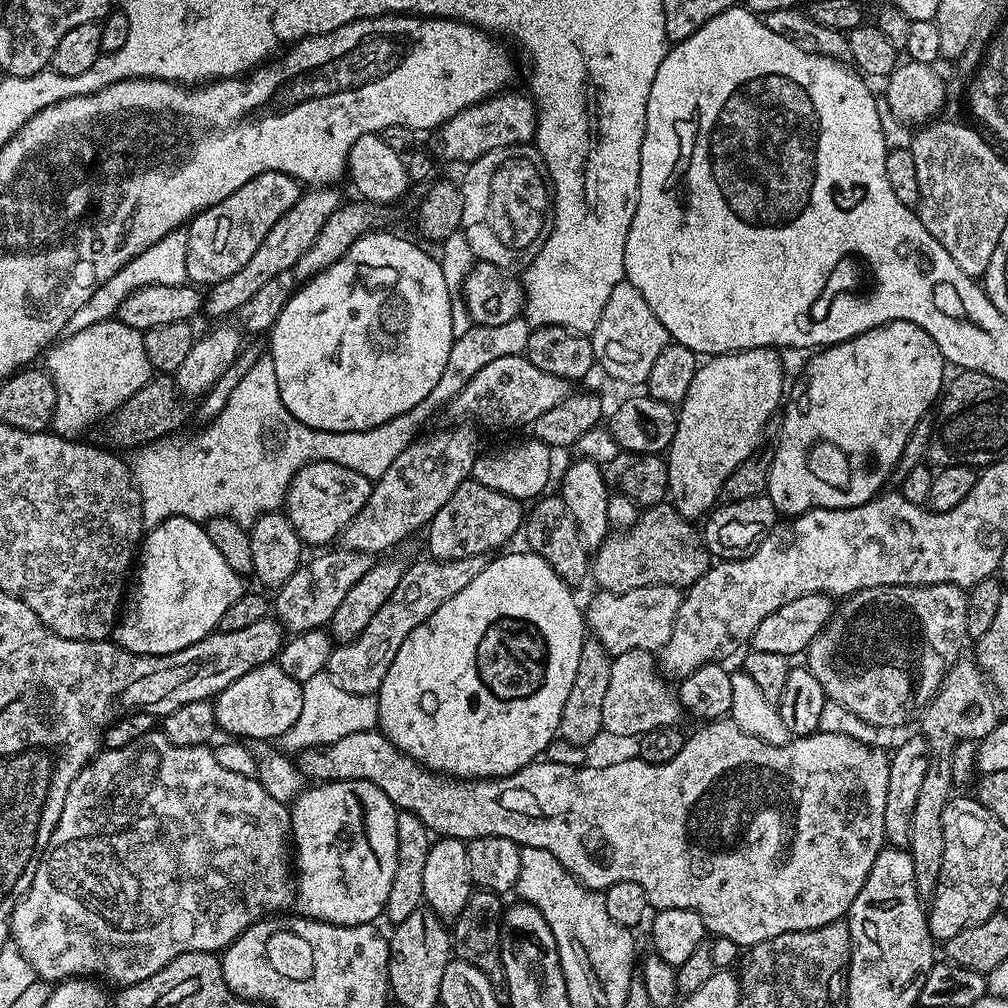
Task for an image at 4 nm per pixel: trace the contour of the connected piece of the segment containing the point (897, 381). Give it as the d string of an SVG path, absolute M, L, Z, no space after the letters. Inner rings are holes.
M901 320L882 322L878 328L866 328L862 334L849 336L846 342L821 347L813 356L816 357L804 368L804 380L798 381L793 388L791 385L790 395L787 397L786 407L782 412L784 425L780 431L780 439L776 441L772 454L766 495L772 499L777 513L780 514L784 514L784 512L799 514L807 512L809 508L856 508L859 504L864 503L866 498L873 495L872 488L881 487L880 489L883 489L885 487L883 484L887 482L888 476L890 480L893 475L898 458L906 446L906 438L910 438L914 426L929 415L928 407L932 403L933 407L941 399L942 389L946 384L946 379L944 380L946 361L936 347L934 338L930 338L930 334L926 334L926 330Z

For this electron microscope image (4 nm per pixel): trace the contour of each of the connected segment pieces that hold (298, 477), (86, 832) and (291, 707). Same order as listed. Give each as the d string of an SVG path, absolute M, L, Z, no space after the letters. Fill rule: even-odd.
M314 460L294 474L286 497L286 515L305 545L331 545L328 543L335 541L344 527L356 517L358 510L366 506L372 485L373 481L358 474L358 470L350 470L334 462Z
M153 730L142 734L142 738L134 738L130 746L104 748L80 771L78 778L74 778L66 794L62 814L36 867L34 882L12 911L11 943L15 944L22 958L30 962L37 977L45 982L99 978L101 981L113 980L116 986L142 982L150 978L150 974L158 974L162 966L187 952L219 953L233 944L251 924L261 918L271 917L285 909L282 907L286 904L293 903L294 880L290 875L291 830L292 817L289 809L270 798L270 794L262 790L259 779L226 770L226 766L218 762L215 751L208 744L178 746L170 742L170 738L166 738L164 731Z
M279 663L263 664L250 670L250 674L242 674L242 678L238 678L238 682L230 682L230 686L226 686L226 690L217 694L214 698L216 726L221 733L229 732L232 735L229 737L232 738L243 738L248 742L272 742L275 741L275 736L276 739L283 738L290 730L290 726L294 726L294 722L298 722L298 714L302 714L303 701L303 684L290 678L290 674L286 674L286 670L282 670Z

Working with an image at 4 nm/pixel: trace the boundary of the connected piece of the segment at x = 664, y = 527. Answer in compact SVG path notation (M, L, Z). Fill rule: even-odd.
M671 502L655 504L653 508L645 508L640 513L638 522L627 530L616 530L608 535L595 549L590 560L590 576L596 579L596 588L606 592L625 592L638 590L642 586L669 584L675 588L686 590L710 567L710 553L704 546L701 533L694 529L693 521L685 520Z

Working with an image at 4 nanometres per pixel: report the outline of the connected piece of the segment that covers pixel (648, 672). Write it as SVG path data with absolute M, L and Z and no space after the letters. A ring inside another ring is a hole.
M626 650L626 654L612 657L610 683L606 698L602 701L602 726L607 735L639 738L650 730L679 725L680 716L682 717L682 709L679 695L662 675L653 653Z

